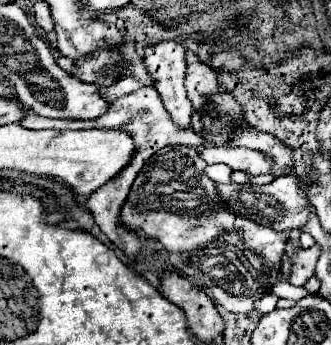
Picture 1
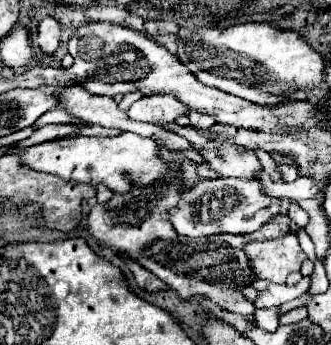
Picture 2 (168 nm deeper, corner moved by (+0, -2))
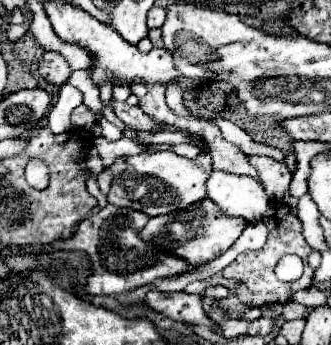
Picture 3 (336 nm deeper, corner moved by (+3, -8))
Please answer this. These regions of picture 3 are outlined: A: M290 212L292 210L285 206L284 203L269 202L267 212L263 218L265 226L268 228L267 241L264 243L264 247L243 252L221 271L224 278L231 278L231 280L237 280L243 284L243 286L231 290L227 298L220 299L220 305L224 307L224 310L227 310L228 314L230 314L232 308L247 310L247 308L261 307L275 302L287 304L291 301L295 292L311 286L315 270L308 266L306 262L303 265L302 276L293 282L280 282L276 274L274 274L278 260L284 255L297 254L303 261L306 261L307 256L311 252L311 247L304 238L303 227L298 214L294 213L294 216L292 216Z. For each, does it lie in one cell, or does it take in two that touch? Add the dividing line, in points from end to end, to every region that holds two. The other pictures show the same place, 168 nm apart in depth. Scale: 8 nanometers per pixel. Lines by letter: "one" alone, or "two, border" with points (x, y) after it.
A: one

